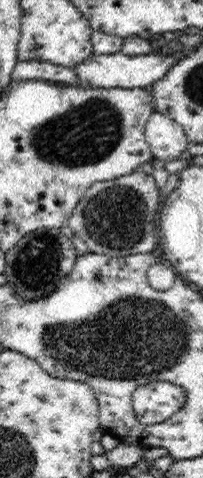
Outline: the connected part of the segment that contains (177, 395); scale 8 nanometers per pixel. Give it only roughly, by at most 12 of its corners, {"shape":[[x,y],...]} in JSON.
{"shape":[[164,380],[132,394],[143,424],[166,422],[185,406],[181,385]]}

